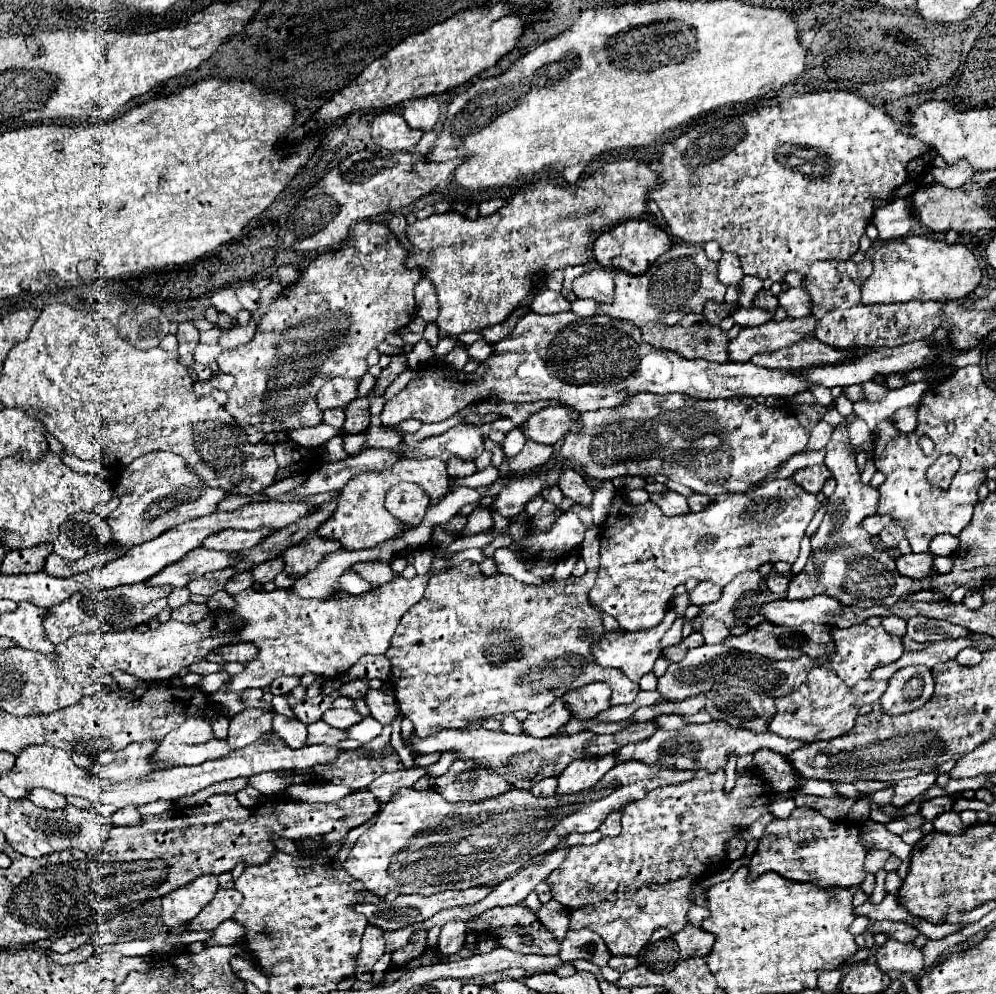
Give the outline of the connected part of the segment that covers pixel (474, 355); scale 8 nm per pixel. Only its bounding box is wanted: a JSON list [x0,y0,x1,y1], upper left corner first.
[467,340,493,362]

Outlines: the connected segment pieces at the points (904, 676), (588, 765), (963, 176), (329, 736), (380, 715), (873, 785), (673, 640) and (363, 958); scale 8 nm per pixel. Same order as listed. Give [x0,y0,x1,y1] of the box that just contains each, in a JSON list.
[[881,666,931,714],[557,754,615,794],[933,162,977,188],[307,720,347,746],[365,688,397,726],[855,780,885,794],[661,616,685,648],[359,926,385,974]]

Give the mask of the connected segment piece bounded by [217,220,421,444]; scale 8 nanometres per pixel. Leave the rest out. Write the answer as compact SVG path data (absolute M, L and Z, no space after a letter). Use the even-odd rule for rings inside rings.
M375 220L357 222L341 248L319 254L301 272L297 282L283 288L277 300L265 310L251 342L219 354L219 370L235 378L235 386L227 392L225 410L235 416L237 424L247 432L249 442L257 444L275 430L285 432L317 426L323 420L323 410L315 404L315 396L323 382L337 376L361 378L369 370L367 354L377 348L389 332L399 332L413 320L413 290L421 276L419 270L407 270L403 260L405 250L385 224Z

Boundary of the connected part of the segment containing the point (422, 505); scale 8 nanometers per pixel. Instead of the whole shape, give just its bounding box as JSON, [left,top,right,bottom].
[385,482,427,530]

